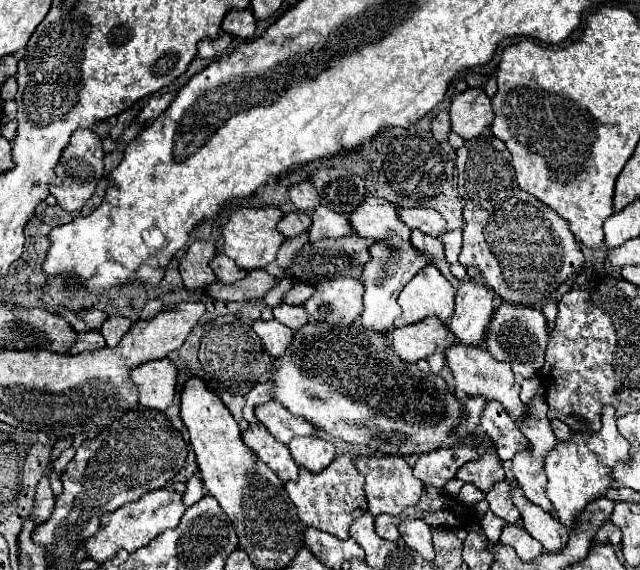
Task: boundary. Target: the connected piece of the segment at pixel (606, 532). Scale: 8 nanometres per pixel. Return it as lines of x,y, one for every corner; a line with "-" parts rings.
611,521
603,523
603,527
595,535
593,543
611,543
613,547
619,547
621,545
621,531
619,531
619,527
615,527

